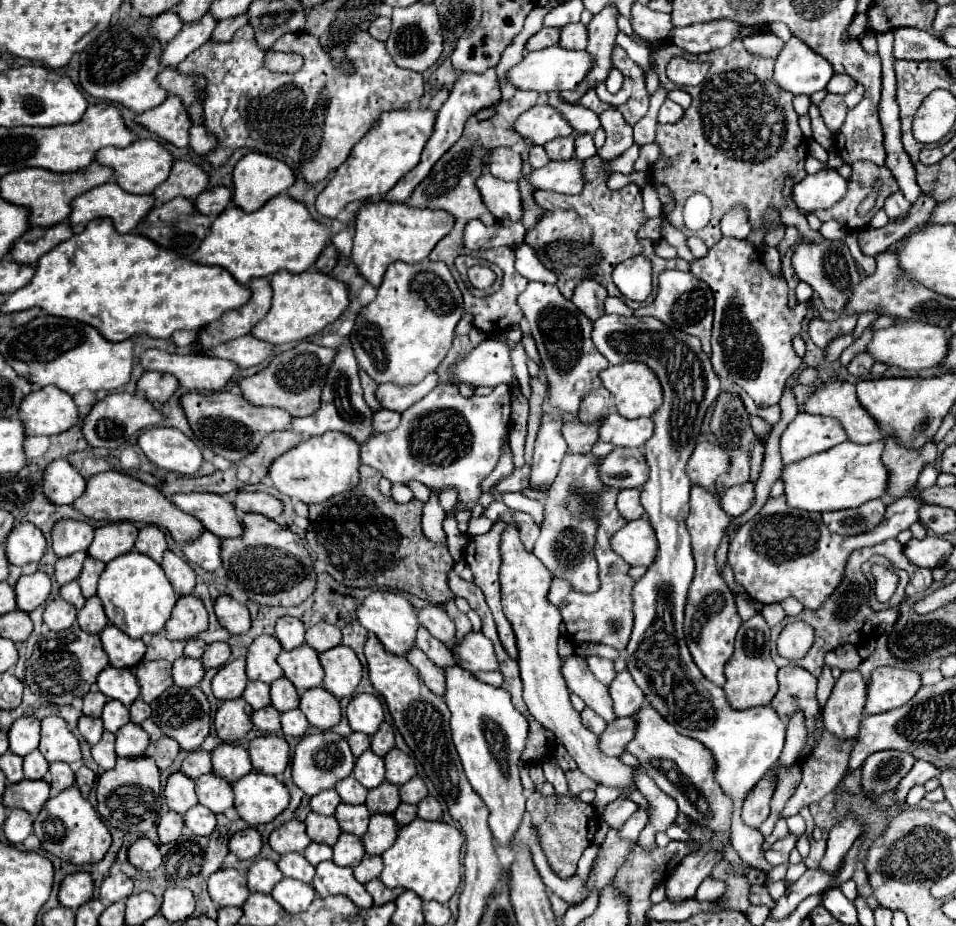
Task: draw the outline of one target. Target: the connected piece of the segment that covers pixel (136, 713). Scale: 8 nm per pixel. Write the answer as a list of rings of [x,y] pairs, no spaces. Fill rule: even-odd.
[[[136,699],[132,705],[130,705],[130,721],[132,723],[136,723],[136,725],[140,725],[144,719],[148,719],[150,717],[150,705],[148,703],[144,703],[144,701],[140,701],[140,699]]]

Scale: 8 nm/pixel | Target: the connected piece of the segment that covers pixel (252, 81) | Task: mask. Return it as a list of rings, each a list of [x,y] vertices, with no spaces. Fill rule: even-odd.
[[[244,25],[234,33],[228,43],[212,43],[208,41],[182,63],[176,65],[176,71],[182,75],[200,75],[206,79],[204,89],[204,127],[218,139],[218,145],[204,155],[204,159],[212,167],[224,165],[224,161],[240,147],[248,147],[252,151],[264,153],[268,157],[278,157],[290,161],[300,169],[304,181],[308,185],[316,185],[324,181],[332,171],[336,171],[350,155],[352,147],[380,121],[380,115],[396,109],[414,109],[420,97],[424,95],[424,79],[414,71],[400,69],[386,51],[384,41],[374,39],[368,31],[358,33],[358,37],[350,43],[348,59],[354,63],[352,75],[342,75],[334,65],[330,65],[330,57],[322,51],[316,37],[308,33],[286,33],[274,45],[274,51],[296,51],[304,55],[304,67],[296,75],[288,73],[272,73],[264,67],[264,51],[254,41],[254,31],[250,25]]]

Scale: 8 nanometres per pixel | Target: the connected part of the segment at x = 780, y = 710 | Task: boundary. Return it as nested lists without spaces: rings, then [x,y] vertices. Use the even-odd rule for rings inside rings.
[[[782,667],[778,671],[780,689],[772,699],[774,711],[780,715],[782,721],[788,721],[792,713],[802,713],[806,721],[808,741],[800,751],[800,761],[810,753],[814,747],[814,733],[816,733],[816,717],[820,713],[820,705],[816,699],[816,683],[818,679],[802,667]]]

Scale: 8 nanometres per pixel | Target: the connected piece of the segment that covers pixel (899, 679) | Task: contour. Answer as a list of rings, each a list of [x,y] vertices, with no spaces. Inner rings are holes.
[[[876,667],[870,673],[866,685],[866,705],[864,715],[876,715],[902,707],[908,703],[916,691],[922,687],[920,675],[906,669],[894,667]]]

